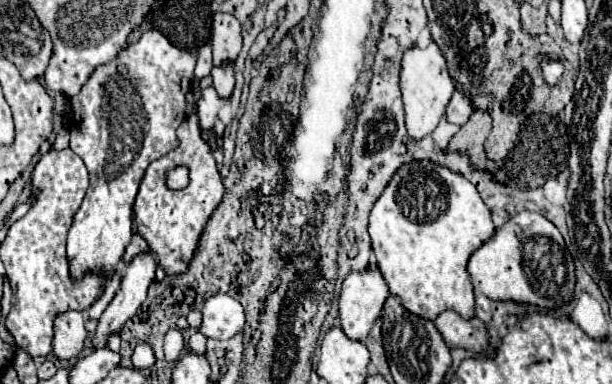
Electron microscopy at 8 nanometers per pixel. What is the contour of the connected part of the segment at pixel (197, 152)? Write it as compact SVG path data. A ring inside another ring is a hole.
M197 88L193 91L195 99L193 113L189 113L185 117L185 121L177 127L179 145L175 149L171 149L165 157L153 161L147 167L147 171L141 179L141 185L139 185L135 205L133 205L139 235L149 243L151 251L159 257L159 267L169 277L183 275L189 269L189 263L191 263L197 243L199 243L199 237L225 193L223 177L217 171L215 157L213 157L209 145L203 141L201 131L199 131L197 101L201 90L201 88ZM173 165L185 165L189 169L191 181L181 191L171 191L165 185L165 171L171 169Z

